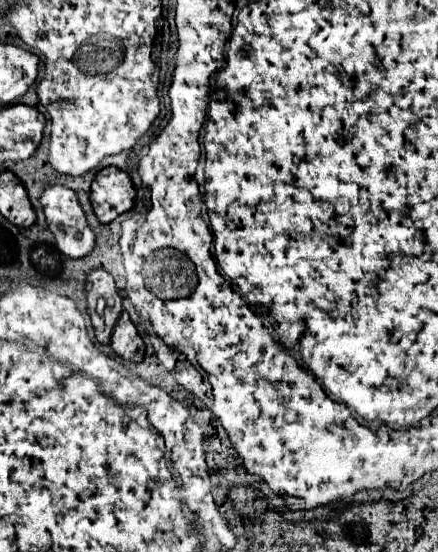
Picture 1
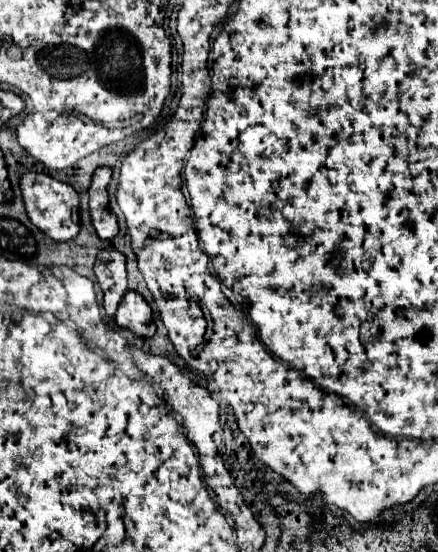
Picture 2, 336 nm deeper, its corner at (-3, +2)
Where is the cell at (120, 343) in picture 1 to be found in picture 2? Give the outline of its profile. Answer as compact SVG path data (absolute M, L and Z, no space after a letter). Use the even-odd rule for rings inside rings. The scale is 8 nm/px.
M130 290L122 298L120 308L116 312L116 324L134 332L134 334L138 334L138 336L144 336L144 338L150 338L156 332L152 308L142 298L142 294L138 294L134 290Z

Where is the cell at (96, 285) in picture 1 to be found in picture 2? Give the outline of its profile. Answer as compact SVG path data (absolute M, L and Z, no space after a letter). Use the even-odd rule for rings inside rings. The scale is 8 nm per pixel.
M104 248L98 252L94 274L104 292L104 310L108 318L114 318L120 300L128 292L126 284L126 256L114 248Z

